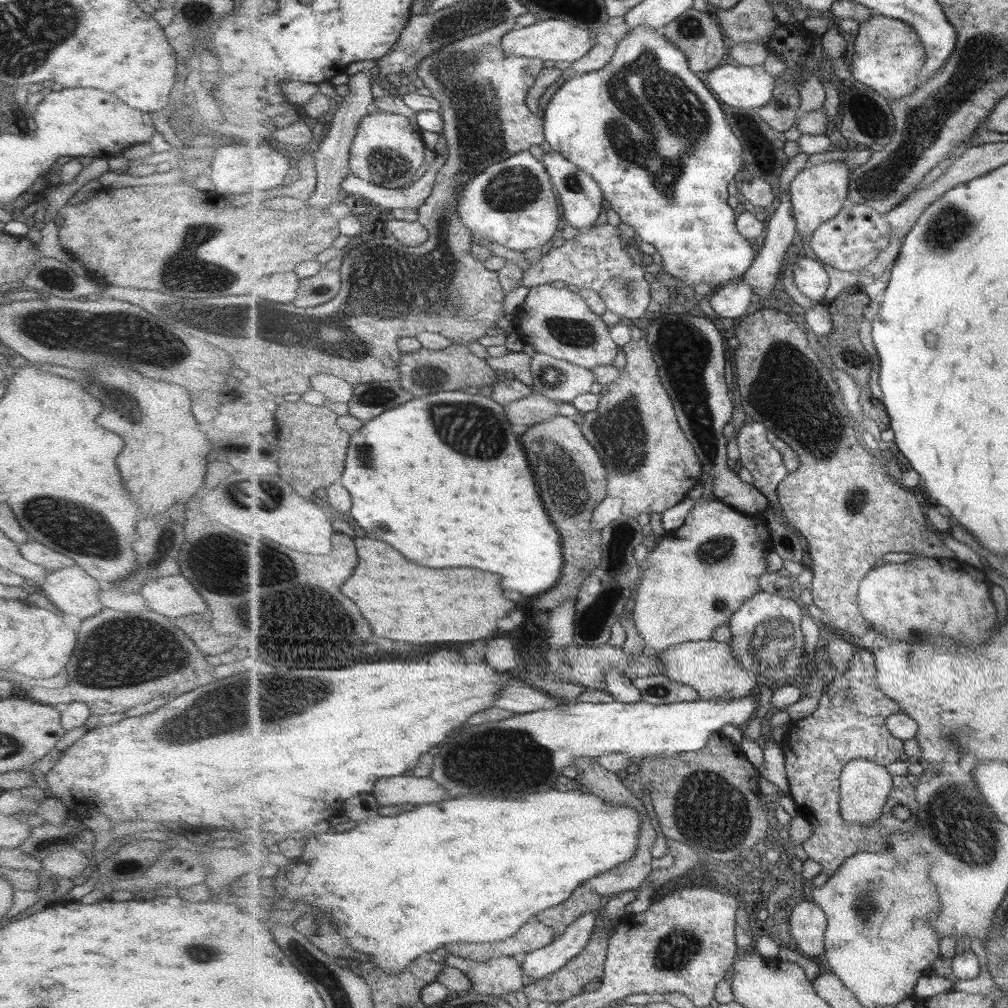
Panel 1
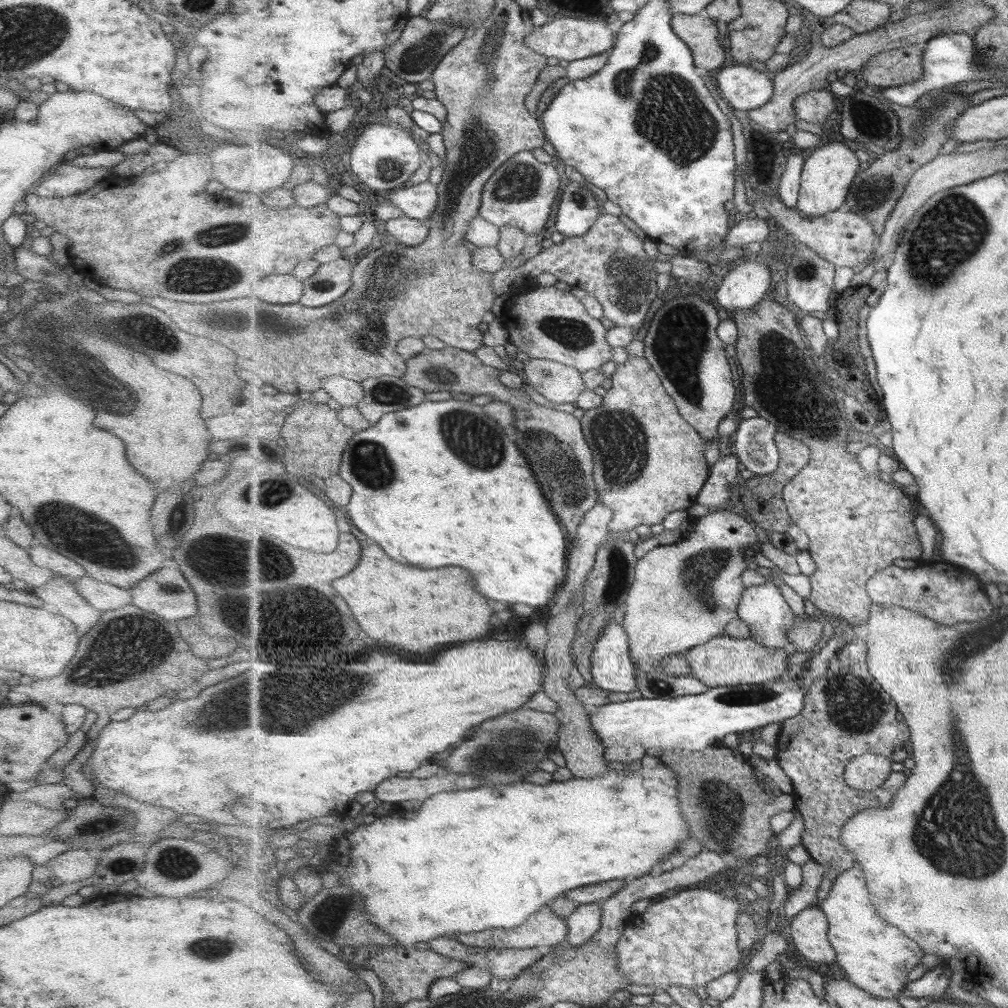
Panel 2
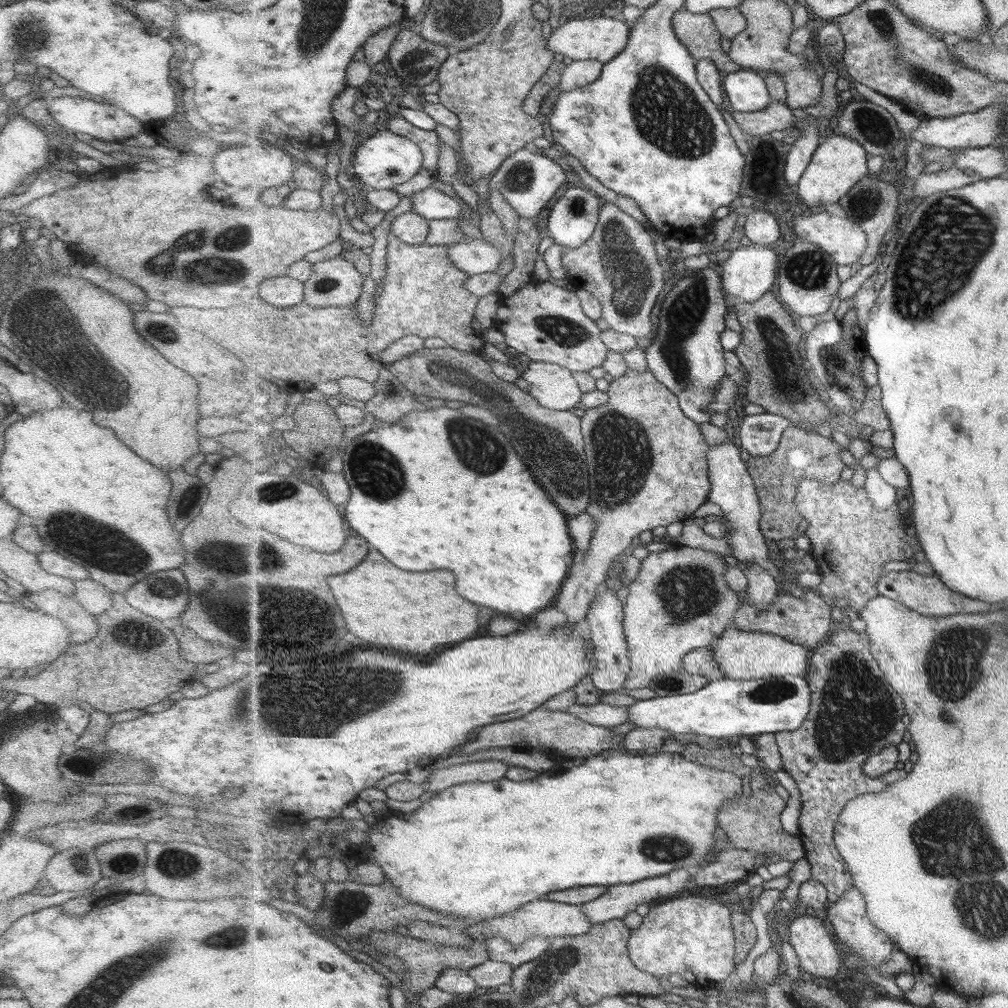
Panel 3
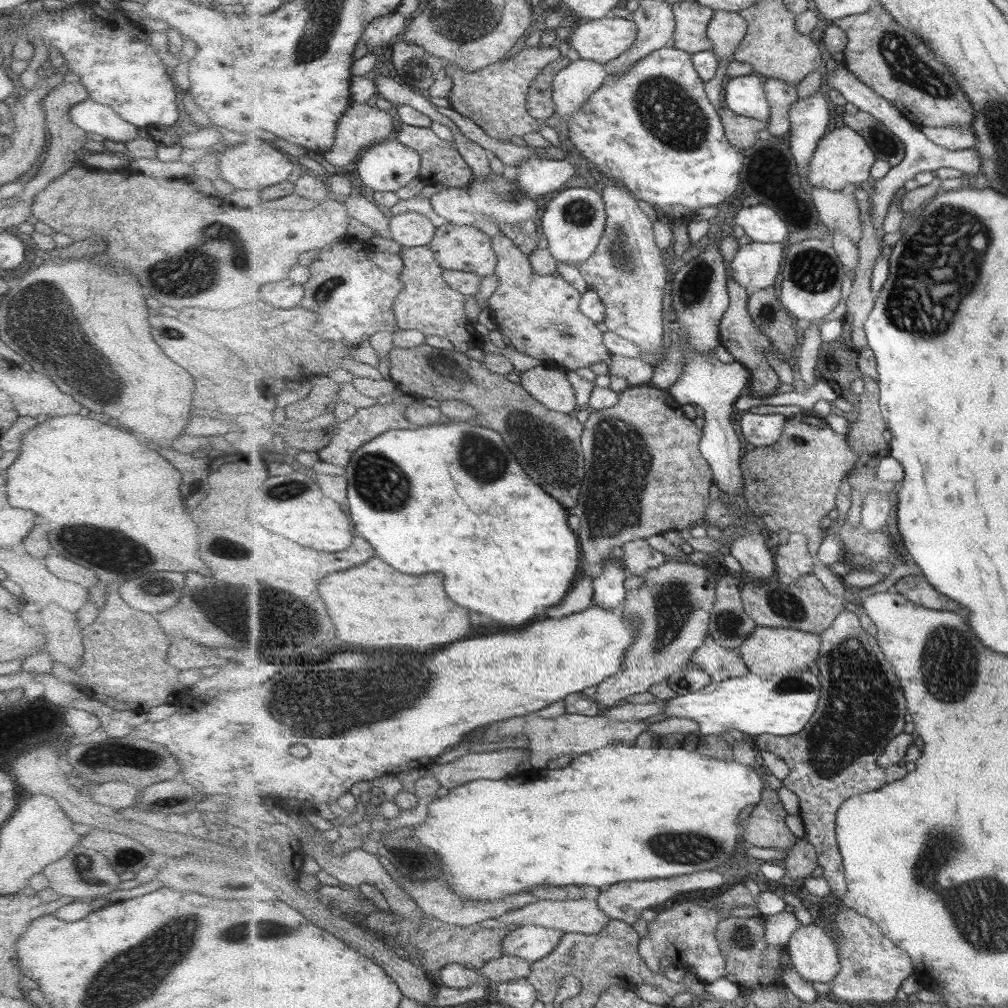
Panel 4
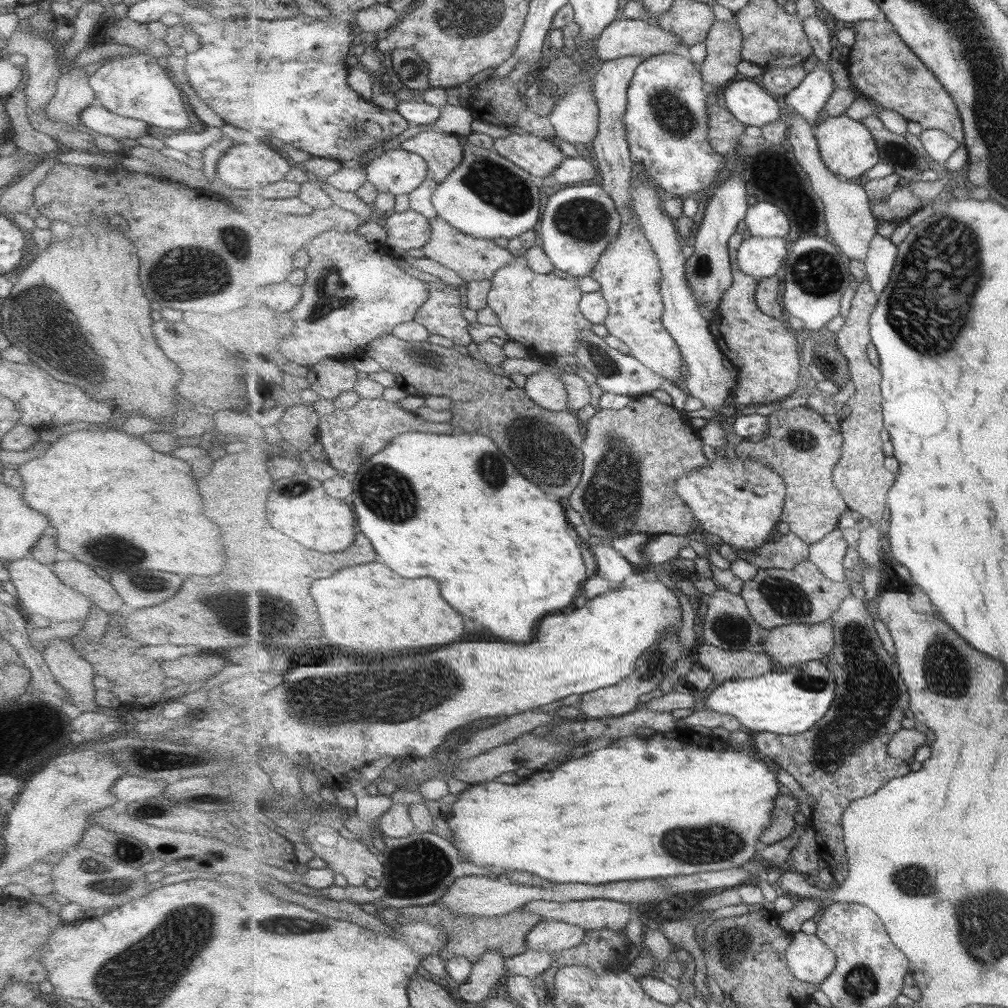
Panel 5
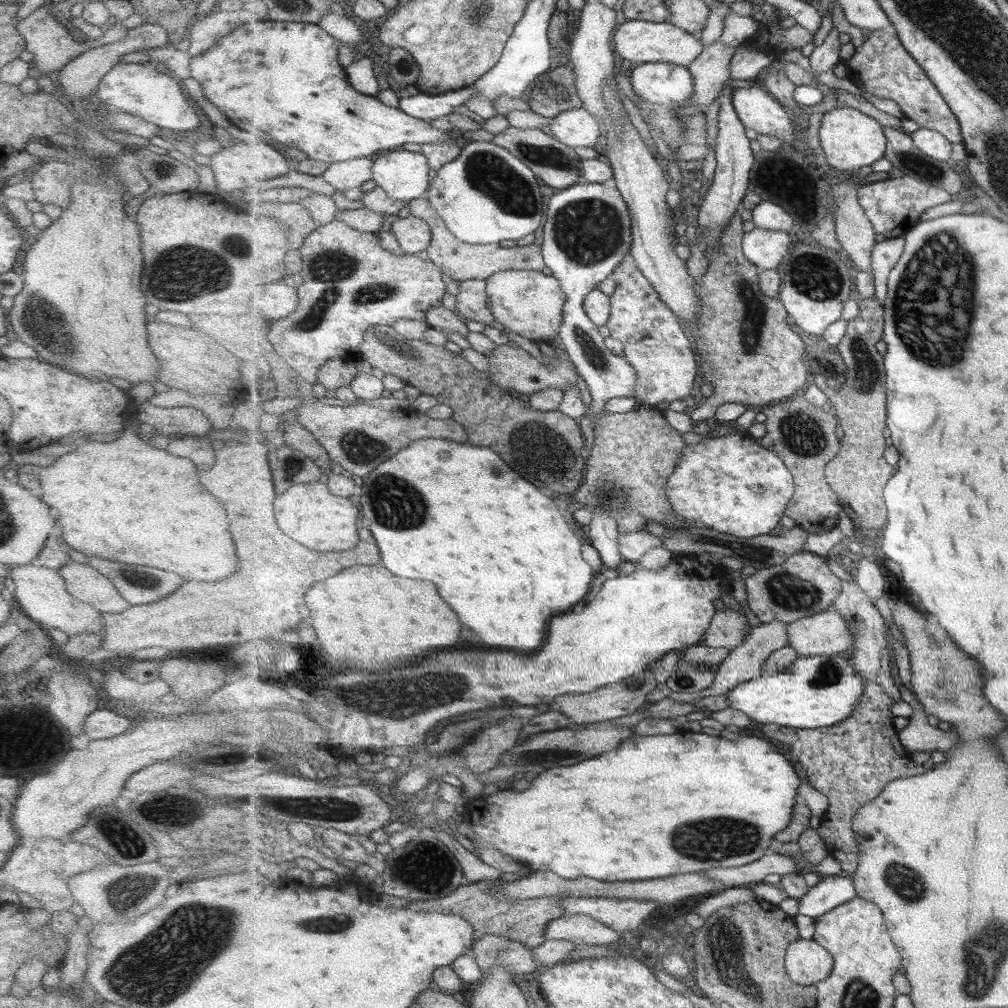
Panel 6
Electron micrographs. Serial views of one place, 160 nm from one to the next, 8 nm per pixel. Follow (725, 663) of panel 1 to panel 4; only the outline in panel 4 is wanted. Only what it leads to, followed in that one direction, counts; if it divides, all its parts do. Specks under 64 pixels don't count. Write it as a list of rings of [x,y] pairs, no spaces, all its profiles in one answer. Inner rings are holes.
[[[758,626],[745,639],[743,644],[738,646],[741,658],[745,664],[748,664],[751,673],[756,675],[769,674],[775,668],[775,662],[787,666],[795,666],[801,672],[809,671],[815,668],[815,664],[820,655],[822,645],[822,635],[795,630],[794,628],[769,628]]]

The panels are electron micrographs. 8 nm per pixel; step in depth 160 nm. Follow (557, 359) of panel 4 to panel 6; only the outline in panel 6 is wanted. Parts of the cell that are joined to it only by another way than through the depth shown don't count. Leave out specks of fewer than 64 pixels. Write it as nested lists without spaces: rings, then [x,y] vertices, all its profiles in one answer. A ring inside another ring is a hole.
[[[511,269],[496,272],[487,280],[495,321],[504,325],[507,331],[510,330],[531,341],[558,341],[561,327],[564,326],[564,306],[569,297],[557,279],[548,271]]]

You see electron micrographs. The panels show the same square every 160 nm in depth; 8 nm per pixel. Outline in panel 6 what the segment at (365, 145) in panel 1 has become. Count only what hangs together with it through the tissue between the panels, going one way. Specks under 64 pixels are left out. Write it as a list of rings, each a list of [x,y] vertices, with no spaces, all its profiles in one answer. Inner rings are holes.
[[[388,151],[374,161],[372,185],[379,185],[391,198],[408,204],[425,195],[429,178],[428,157],[421,153]]]

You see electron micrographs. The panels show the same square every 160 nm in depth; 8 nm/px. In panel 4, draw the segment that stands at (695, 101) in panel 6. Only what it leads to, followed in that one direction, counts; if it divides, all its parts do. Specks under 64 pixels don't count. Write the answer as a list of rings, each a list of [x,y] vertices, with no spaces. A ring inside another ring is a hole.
[[[715,11],[711,20],[708,36],[711,38],[713,52],[726,66],[735,60],[735,50],[747,35],[749,24],[739,13]]]

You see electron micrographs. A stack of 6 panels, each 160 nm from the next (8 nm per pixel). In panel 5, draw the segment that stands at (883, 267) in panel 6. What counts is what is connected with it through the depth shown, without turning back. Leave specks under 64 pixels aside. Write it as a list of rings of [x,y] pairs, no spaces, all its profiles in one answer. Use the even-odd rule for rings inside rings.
[[[877,233],[872,240],[867,260],[863,260],[873,292],[878,295],[891,282],[897,264],[897,250],[898,246],[893,245],[889,238]]]

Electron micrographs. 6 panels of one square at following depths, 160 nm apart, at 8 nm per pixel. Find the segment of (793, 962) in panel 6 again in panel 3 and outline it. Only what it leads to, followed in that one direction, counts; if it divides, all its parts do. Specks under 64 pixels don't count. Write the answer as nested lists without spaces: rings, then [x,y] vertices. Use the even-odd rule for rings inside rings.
[[[812,912],[793,918],[787,930],[803,970],[817,978],[831,978],[839,972],[841,956],[826,922]]]

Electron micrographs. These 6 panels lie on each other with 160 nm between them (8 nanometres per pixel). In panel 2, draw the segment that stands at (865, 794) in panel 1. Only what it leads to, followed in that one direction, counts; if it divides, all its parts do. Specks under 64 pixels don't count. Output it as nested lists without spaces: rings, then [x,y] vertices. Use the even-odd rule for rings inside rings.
[[[865,753],[849,761],[845,769],[845,780],[855,790],[872,792],[884,786],[895,769],[896,764],[889,757]]]

